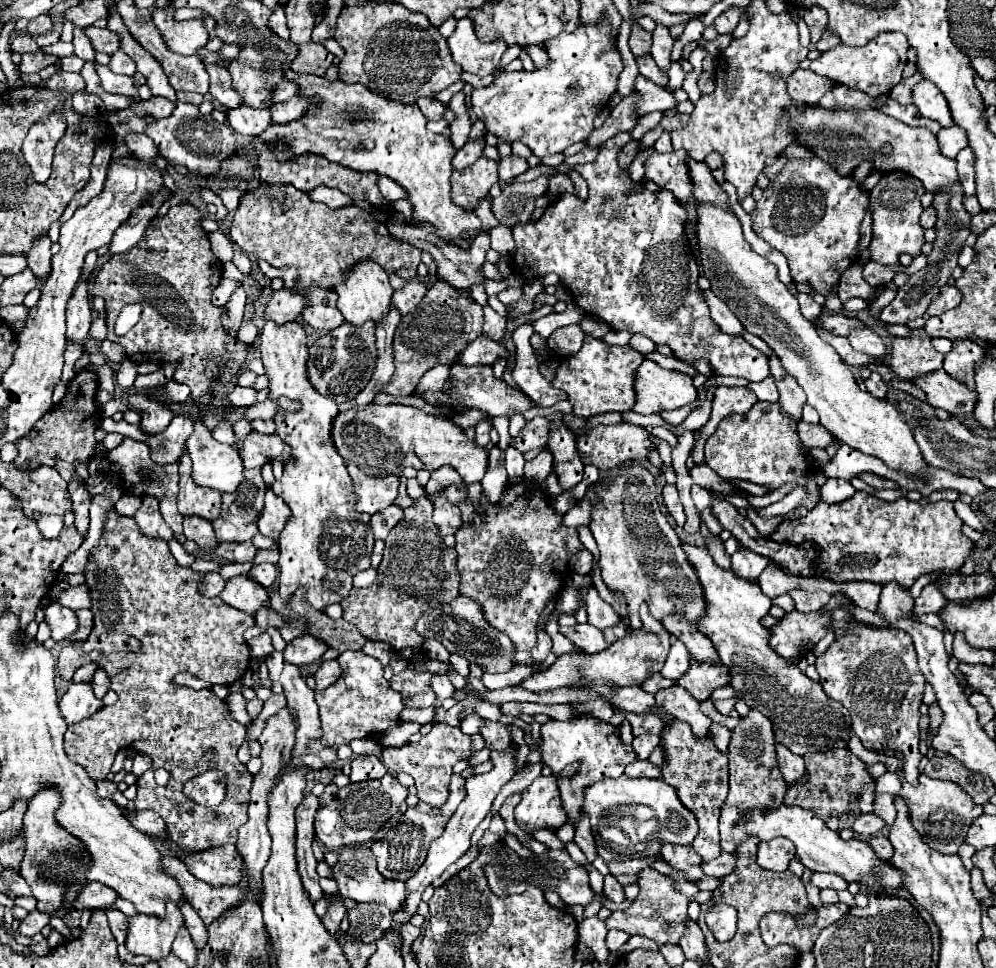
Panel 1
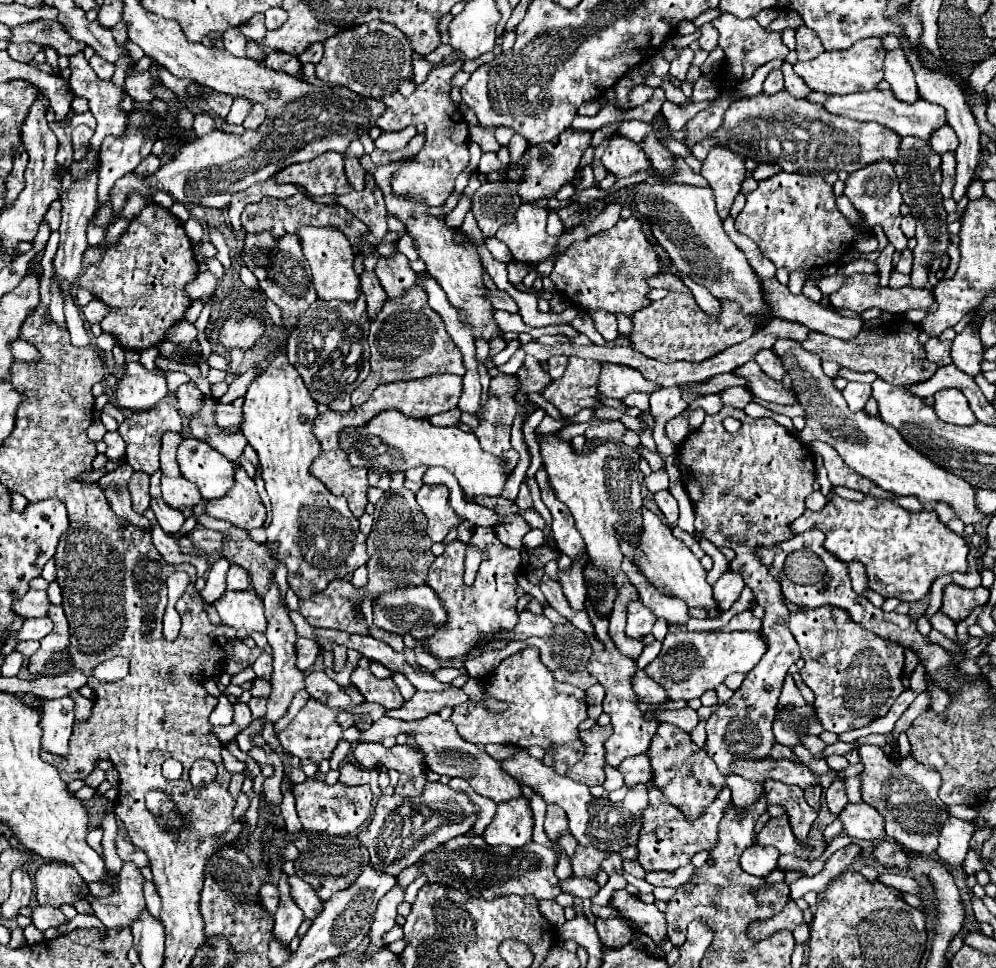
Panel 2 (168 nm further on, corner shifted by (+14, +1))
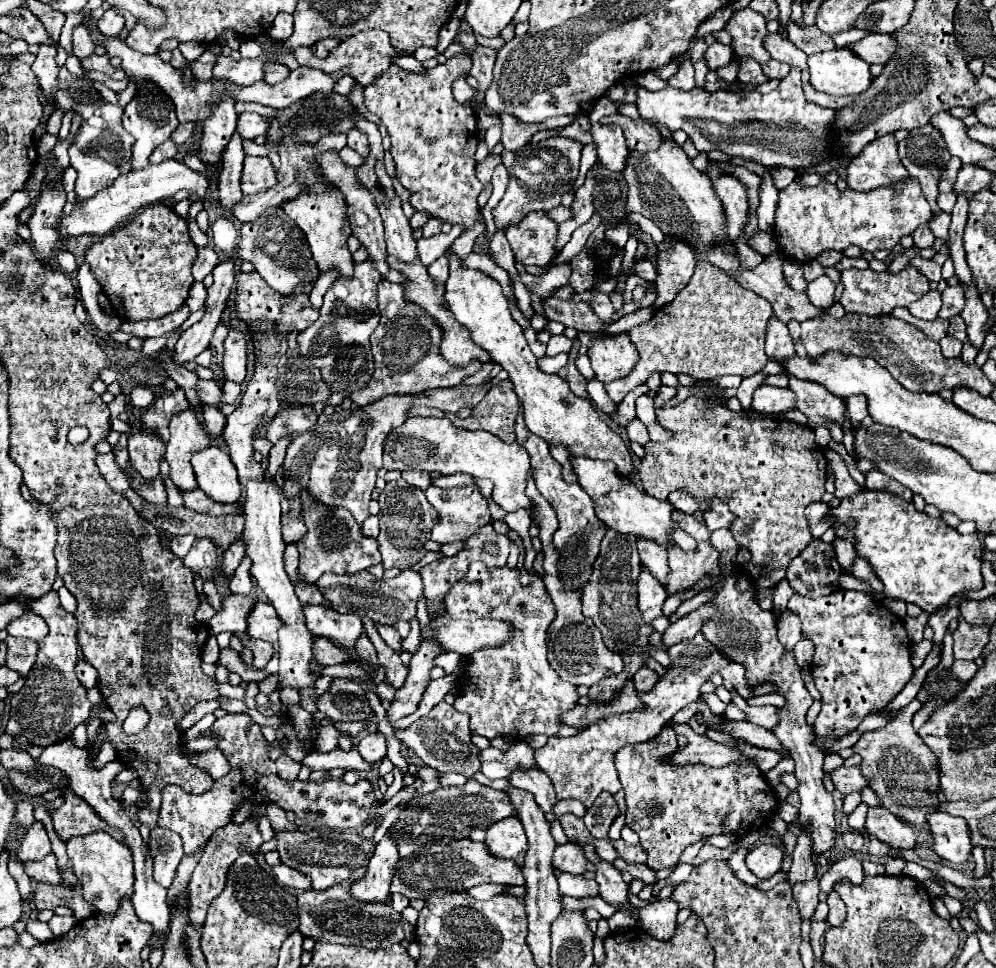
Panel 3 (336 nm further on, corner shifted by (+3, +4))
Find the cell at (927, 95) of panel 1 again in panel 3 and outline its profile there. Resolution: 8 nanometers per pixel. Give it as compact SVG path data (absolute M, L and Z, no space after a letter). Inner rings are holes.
M869 34L867 38L863 38L861 42L851 46L857 56L861 56L865 62L869 64L881 64L885 66L893 54L897 52L899 44L897 38L893 34Z

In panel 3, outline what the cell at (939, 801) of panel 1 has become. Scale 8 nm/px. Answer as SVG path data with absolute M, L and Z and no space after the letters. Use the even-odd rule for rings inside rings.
M915 698L909 706L899 710L889 726L865 732L855 744L855 752L861 754L861 772L869 782L869 788L881 800L881 806L901 818L905 824L913 826L919 832L919 838L929 842L933 838L927 814L939 810L939 766L931 748L921 740L913 730L911 718L921 708L921 702Z

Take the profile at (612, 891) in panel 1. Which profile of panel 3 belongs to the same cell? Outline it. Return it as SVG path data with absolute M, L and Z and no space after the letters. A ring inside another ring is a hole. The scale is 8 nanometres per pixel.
M559 874L557 882L559 882L559 894L561 896L583 898L583 896L597 896L599 894L599 884L595 880L583 878L583 876Z

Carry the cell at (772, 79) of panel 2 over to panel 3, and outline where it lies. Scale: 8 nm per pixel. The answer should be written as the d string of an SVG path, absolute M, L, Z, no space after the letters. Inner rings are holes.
M771 60L771 64L765 64L763 66L763 72L769 80L783 80L787 74L789 74L789 66L783 64L783 62L777 62L777 60Z

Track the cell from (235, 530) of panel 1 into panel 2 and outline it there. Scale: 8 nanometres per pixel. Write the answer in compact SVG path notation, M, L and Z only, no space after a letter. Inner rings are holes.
M196 525L188 533L188 537L192 539L194 549L198 549L202 553L212 553L212 551L220 549L220 545L222 545L222 535L218 531L210 531L210 529L200 527L200 525Z

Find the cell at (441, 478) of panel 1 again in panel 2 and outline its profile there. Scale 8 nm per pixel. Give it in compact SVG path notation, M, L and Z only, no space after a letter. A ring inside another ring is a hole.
M414 467L414 469L408 469L404 471L404 487L408 487L410 491L418 491L418 487L422 485L422 475L424 475L426 467Z

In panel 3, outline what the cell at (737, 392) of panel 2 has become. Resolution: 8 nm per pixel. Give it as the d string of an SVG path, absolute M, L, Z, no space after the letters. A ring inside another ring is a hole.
M759 386L753 394L753 408L759 412L785 412L795 408L795 394L789 388Z

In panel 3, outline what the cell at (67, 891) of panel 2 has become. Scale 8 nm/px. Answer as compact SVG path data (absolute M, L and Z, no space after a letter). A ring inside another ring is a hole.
M55 854L45 856L39 862L27 862L25 864L25 872L37 880L37 882L49 882L51 886L59 886L63 884L63 872L57 866L57 858Z

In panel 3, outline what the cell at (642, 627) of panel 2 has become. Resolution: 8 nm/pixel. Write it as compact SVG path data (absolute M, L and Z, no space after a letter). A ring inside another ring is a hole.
M641 568L639 580L637 580L637 590L639 590L639 612L643 616L643 622L653 622L655 618L663 616L663 602L667 598L667 590L659 580L647 572L647 568Z

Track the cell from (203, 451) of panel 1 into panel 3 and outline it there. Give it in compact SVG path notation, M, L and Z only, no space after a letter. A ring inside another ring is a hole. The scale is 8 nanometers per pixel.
M209 446L191 456L191 466L197 484L207 496L217 502L237 502L241 498L241 484L237 480L235 464L217 446Z

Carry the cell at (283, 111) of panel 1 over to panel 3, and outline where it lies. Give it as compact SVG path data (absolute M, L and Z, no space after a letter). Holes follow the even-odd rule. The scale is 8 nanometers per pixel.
M243 112L243 114L239 114L237 130L239 130L239 134L243 138L261 136L261 134L267 132L267 128L269 128L269 122L261 114L257 114L257 112Z

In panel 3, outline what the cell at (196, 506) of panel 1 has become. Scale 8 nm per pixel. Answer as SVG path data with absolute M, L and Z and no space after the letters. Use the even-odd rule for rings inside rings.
M187 408L179 416L173 416L169 422L169 432L171 438L167 442L165 460L171 466L171 480L183 492L195 490L197 480L189 458L193 452L209 446L209 436L193 408Z

